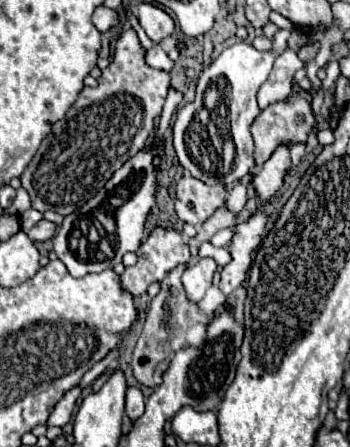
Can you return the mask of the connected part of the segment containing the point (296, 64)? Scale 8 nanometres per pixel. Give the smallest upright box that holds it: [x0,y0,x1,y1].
[257,48,303,110]

